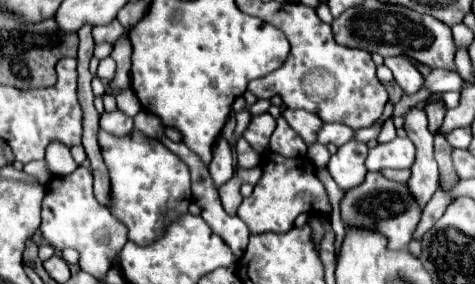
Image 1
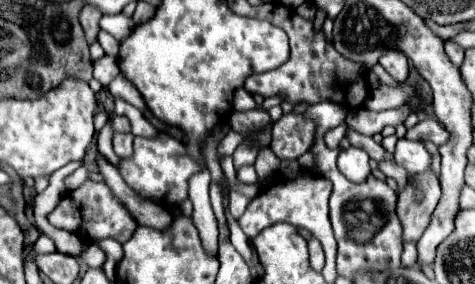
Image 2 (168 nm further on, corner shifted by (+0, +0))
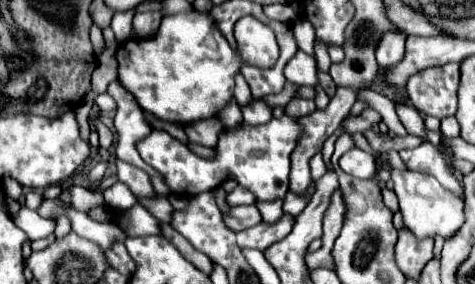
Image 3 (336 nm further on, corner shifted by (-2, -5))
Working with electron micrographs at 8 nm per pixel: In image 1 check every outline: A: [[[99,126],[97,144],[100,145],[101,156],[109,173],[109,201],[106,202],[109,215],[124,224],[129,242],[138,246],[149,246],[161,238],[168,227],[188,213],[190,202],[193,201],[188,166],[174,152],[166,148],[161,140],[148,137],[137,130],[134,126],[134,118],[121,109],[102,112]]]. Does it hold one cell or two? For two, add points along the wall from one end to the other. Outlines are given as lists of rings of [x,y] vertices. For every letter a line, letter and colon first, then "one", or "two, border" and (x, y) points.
A: two, border (134, 128), (123, 135), (117, 135), (105, 129), (100, 129)

